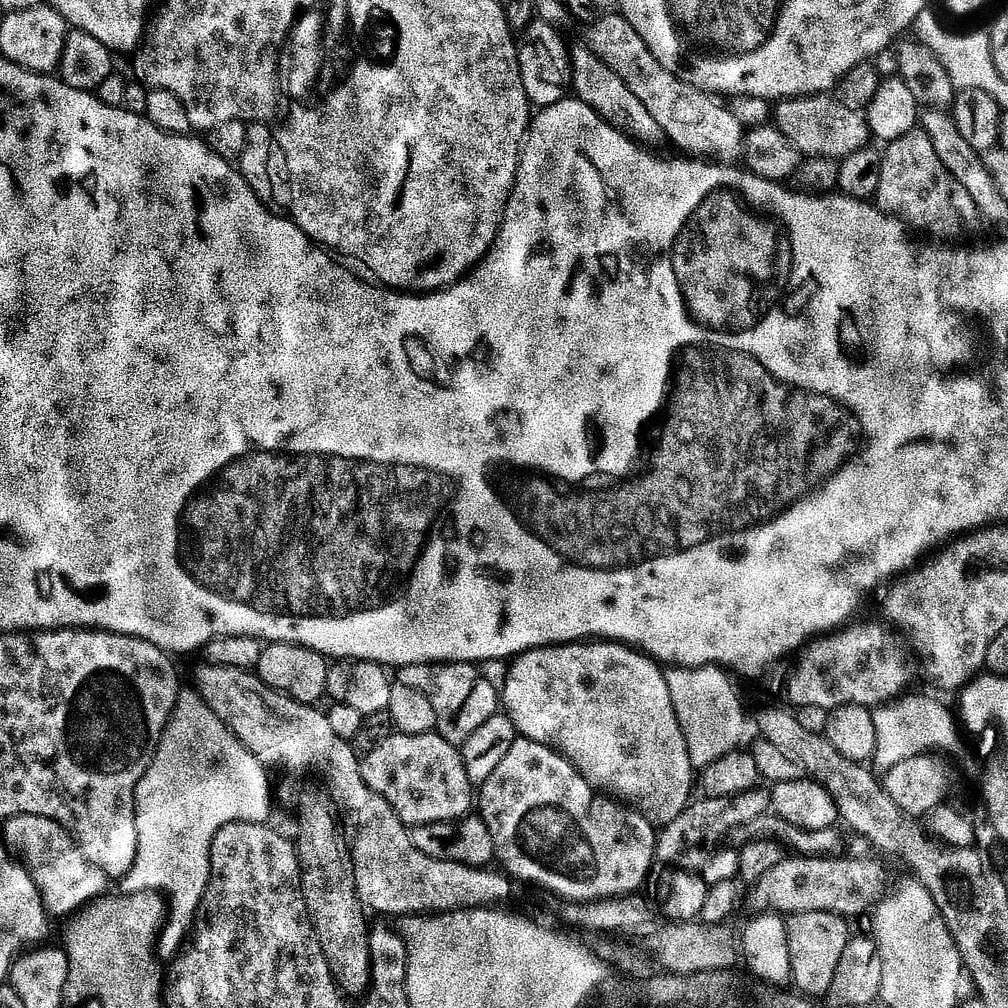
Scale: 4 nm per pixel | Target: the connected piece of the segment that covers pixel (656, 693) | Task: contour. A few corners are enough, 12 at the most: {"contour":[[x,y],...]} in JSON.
{"contour":[[619,642],[511,661],[502,704],[653,826],[693,799],[669,677]]}

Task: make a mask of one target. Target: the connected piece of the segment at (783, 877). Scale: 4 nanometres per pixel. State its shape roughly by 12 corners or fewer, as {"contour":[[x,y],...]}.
{"contour":[[785,858],[764,877],[789,917],[871,913],[889,895],[876,860]]}

